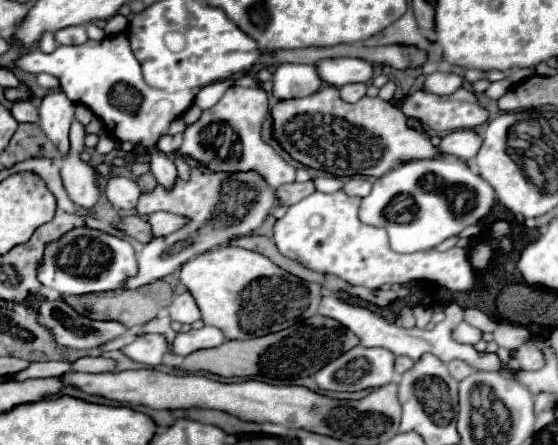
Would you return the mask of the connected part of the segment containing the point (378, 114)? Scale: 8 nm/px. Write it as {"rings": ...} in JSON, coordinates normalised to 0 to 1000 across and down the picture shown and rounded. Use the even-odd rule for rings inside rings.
{"rings":[[[588,193],[548,220],[505,225],[487,238],[491,310],[505,333],[545,373],[581,382],[595,396],[670,396],[738,360],[781,360],[799,346],[789,342],[763,301],[731,283],[720,247],[685,220],[645,220],[624,234],[609,220],[606,198]]]}

